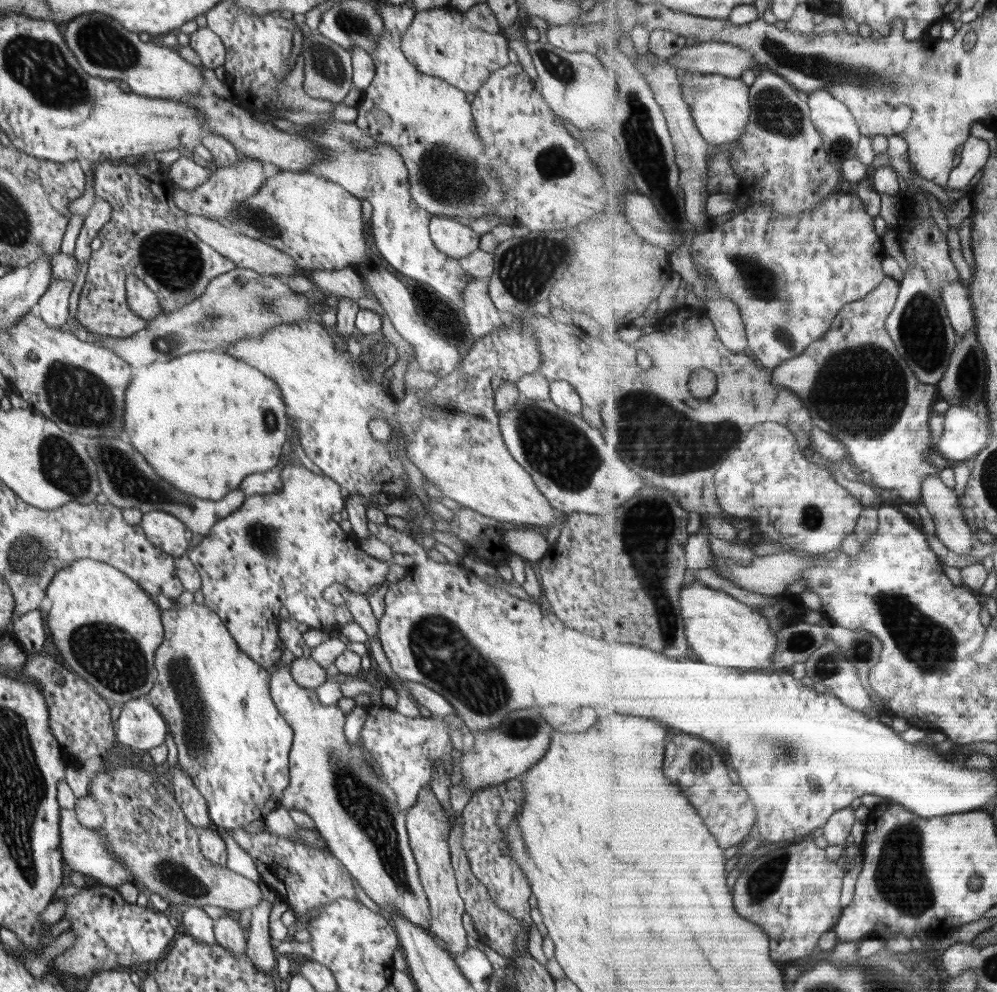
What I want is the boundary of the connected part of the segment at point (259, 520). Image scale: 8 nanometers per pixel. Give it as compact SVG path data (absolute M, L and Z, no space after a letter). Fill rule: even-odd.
M295 461L293 464L288 464L288 466L282 468L281 479L281 489L275 493L265 495L251 494L250 496L246 496L245 501L238 510L235 510L230 516L218 520L218 522L214 524L214 527L210 529L210 533L202 539L202 542L187 554L188 558L196 567L196 570L200 573L201 590L205 598L204 604L222 619L222 622L226 625L226 628L233 636L240 650L243 650L251 658L252 662L256 662L256 664L266 670L270 670L280 659L280 637L278 638L278 635L275 635L275 627L278 626L281 621L280 608L282 608L282 606L289 610L290 616L295 623L304 622L304 624L307 624L312 629L331 634L334 631L339 631L344 624L354 622L355 620L354 615L347 606L334 606L328 602L323 597L323 590L333 584L343 584L347 586L349 590L353 590L353 592L357 592L358 594L369 594L377 585L386 581L388 570L390 570L391 567L390 562L375 559L364 550L360 549L359 540L351 539L348 534L340 528L338 522L332 520L333 514L336 514L336 512L344 513L343 508L345 508L345 498L342 497L344 493L341 491L341 486L337 482L334 482L332 478L326 476L324 473L315 474L308 470L300 461Z

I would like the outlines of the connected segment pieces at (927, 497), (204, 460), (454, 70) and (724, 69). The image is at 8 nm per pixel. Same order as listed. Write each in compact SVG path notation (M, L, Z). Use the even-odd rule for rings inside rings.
M941 473L933 474L924 483L922 498L932 513L940 538L952 550L973 553L978 540L961 507L958 490L954 490Z
M224 350L192 352L177 356L172 360L162 362L160 360L143 366L142 368L132 367L130 385L124 392L124 432L126 436L130 436L134 448L148 460L148 464L154 468L154 472L158 476L162 476L166 482L170 482L172 486L176 486L178 490L188 493L190 496L198 499L217 501L224 498L229 491L239 488L248 474L256 474L258 472L268 472L270 469L276 468L280 460L280 453L284 442L289 438L288 420L286 420L286 410L284 410L284 402L280 398L280 387L276 386L272 379L269 379L260 370L252 365L246 364L237 358L230 358L231 354L225 353Z
M452 7L416 11L412 24L402 34L400 48L404 56L420 72L441 78L465 93L474 93L480 90L480 87L485 83L485 79L489 77L489 74L492 74L493 70L504 68L510 63L508 39L501 32L491 34L472 25L463 12Z
M701 42L697 46L684 48L668 60L679 70L683 68L692 72L720 73L732 77L742 77L746 70L756 68L760 63L752 51L746 51L740 45Z

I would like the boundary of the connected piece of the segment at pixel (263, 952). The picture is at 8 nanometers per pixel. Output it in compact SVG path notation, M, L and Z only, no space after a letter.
M262 896L262 901L254 909L250 909L252 921L245 935L247 957L263 970L264 974L272 976L277 955L268 928L270 908L270 902Z

